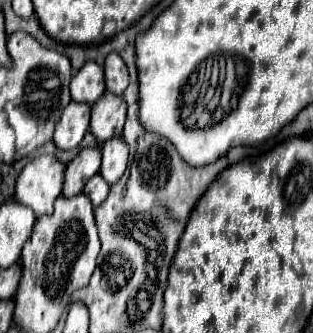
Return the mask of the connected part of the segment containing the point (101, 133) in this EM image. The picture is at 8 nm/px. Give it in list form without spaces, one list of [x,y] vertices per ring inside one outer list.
[[[104,93],[92,107],[90,131],[92,135],[104,143],[112,137],[120,137],[126,123],[126,103],[122,97]]]

